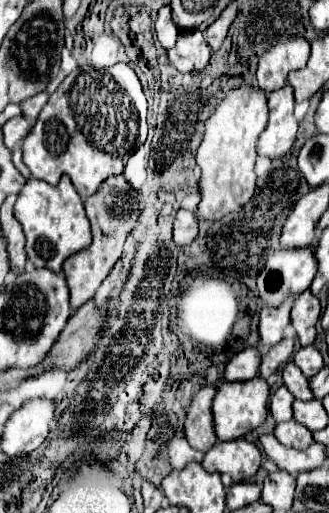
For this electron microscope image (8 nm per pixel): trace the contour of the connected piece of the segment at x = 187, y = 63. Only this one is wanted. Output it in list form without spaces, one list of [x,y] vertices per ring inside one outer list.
[[[199,29],[181,31],[175,47],[167,51],[167,57],[169,57],[169,63],[181,73],[201,71],[211,57],[211,47],[207,45]]]

